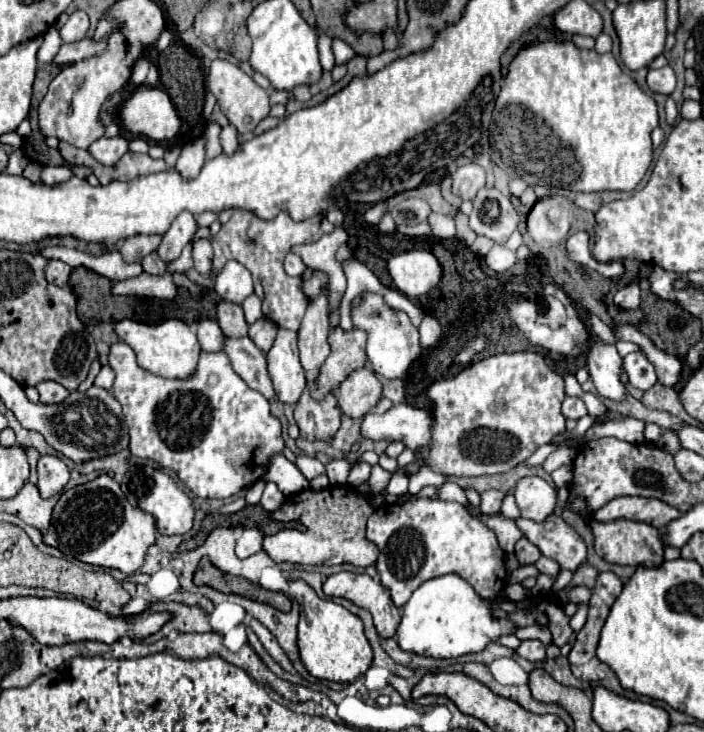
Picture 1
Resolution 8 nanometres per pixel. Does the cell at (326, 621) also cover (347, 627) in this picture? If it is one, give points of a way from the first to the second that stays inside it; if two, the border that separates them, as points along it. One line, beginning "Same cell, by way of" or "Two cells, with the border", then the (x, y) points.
Same cell, by way of (327, 620)

